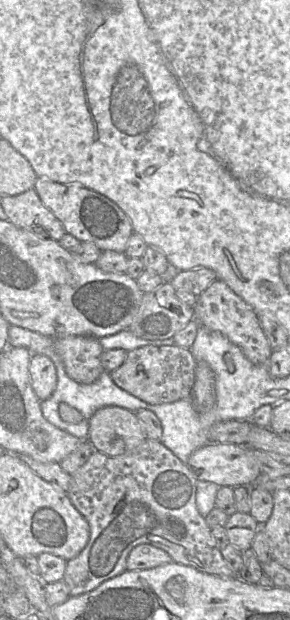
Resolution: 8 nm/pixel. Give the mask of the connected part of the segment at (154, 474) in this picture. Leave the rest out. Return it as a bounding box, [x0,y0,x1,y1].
[63,438,237,596]

